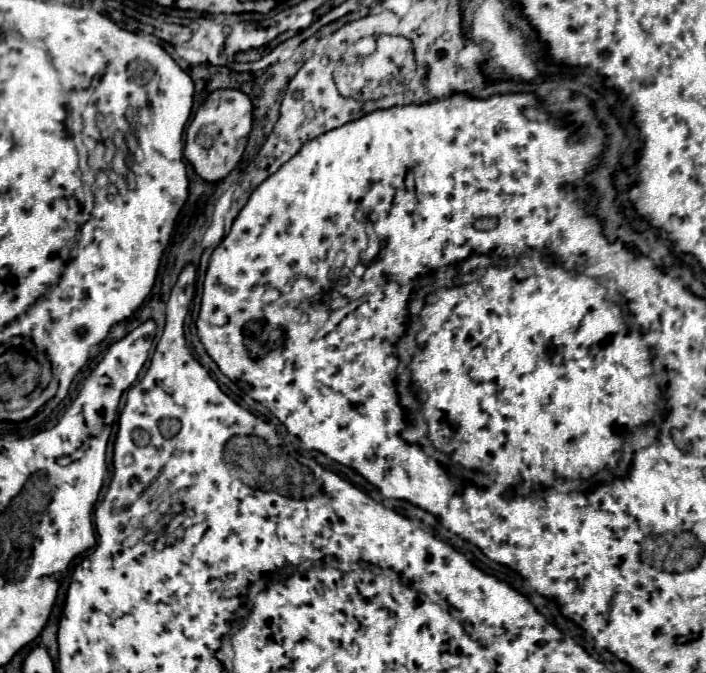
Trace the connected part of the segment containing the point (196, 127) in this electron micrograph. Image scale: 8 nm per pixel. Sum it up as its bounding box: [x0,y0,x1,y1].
[184,90,252,182]

